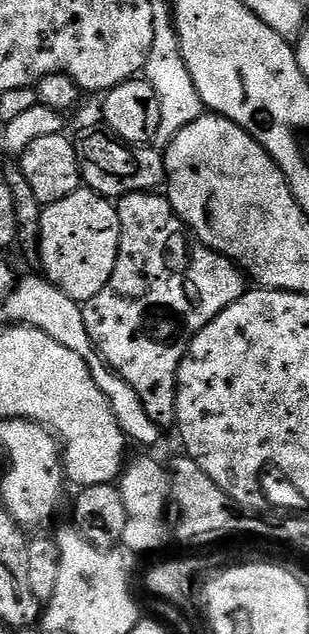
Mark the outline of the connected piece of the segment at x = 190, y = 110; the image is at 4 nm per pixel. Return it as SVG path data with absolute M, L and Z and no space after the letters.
M158 17L155 21L155 41L151 41L151 53L145 62L143 75L155 89L155 97L159 97L159 129L152 146L164 149L182 129L203 114L203 104L195 89L195 81L191 81L191 73L187 73L181 48L175 45L175 28L168 18Z

